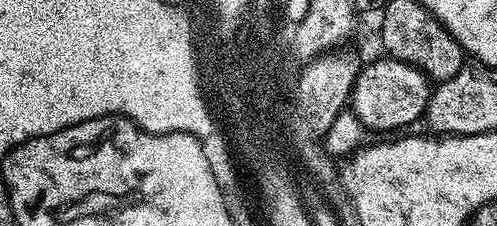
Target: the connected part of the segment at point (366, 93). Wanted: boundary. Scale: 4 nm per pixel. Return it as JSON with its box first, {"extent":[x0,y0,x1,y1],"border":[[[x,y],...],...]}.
{"extent":[352,57,432,131],"border":[[[381,57],[375,63],[370,63],[358,72],[358,80],[354,82],[354,93],[352,96],[352,110],[358,115],[366,129],[374,131],[394,131],[397,127],[406,127],[409,123],[421,120],[426,113],[426,107],[430,103],[432,94],[431,80],[417,67],[402,63],[398,59]]]}

